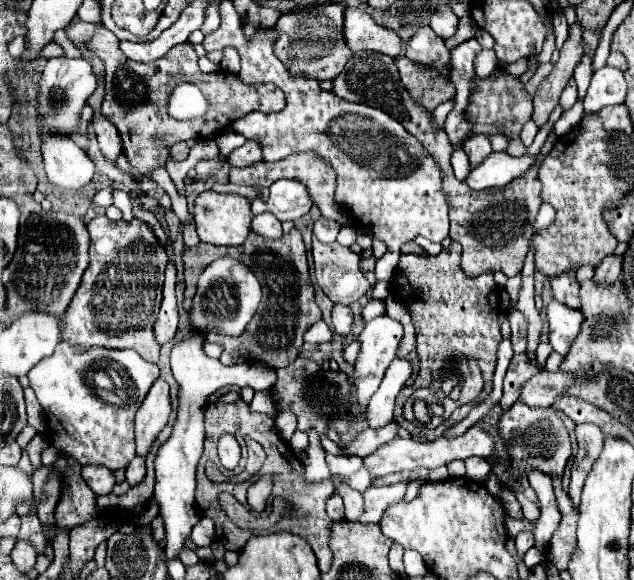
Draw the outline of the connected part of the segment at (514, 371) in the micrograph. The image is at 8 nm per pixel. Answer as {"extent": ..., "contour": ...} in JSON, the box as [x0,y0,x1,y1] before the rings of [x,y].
{"extent":[499,354,537,410],"contour":[[[515,354],[507,368],[507,376],[503,380],[503,396],[499,400],[499,406],[503,410],[511,408],[515,404],[515,400],[519,398],[521,386],[535,374],[537,374],[537,368],[533,368],[533,364],[529,364],[529,360],[525,360],[525,354]]]}

